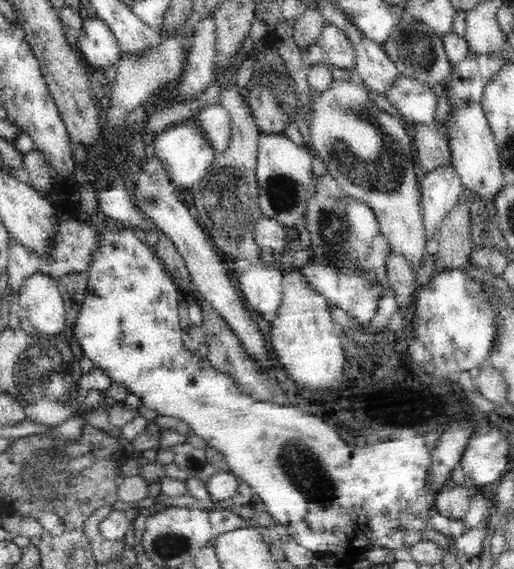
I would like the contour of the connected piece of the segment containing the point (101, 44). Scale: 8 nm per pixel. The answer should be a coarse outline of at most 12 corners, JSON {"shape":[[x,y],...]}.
{"shape":[[83,20],[77,44],[96,74],[119,61],[113,32]]}

